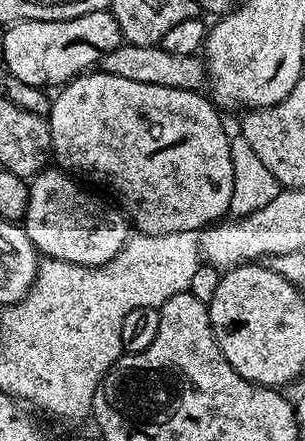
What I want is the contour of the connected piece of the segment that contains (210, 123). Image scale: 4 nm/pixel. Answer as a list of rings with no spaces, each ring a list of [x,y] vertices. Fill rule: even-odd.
[[[91,70],[62,85],[58,92],[59,97],[56,95],[52,99],[49,117],[54,163],[68,174],[74,174],[79,178],[88,176],[93,183],[108,188],[116,196],[114,199],[117,201],[118,207],[125,213],[136,233],[144,236],[156,236],[157,234],[177,234],[178,232],[199,232],[222,221],[230,213],[231,199],[233,198],[232,137],[227,136],[226,130],[223,129],[223,120],[219,117],[222,116],[220,109],[216,108],[202,91],[173,90],[169,86],[145,86],[145,82],[132,82],[129,78],[117,78],[117,74]]]

